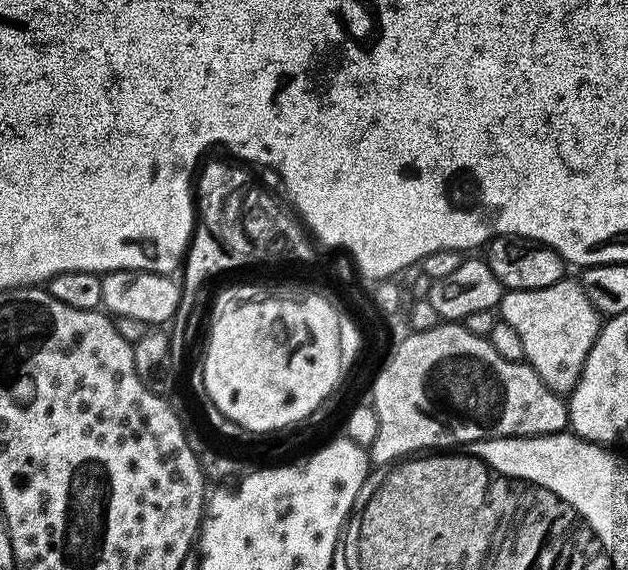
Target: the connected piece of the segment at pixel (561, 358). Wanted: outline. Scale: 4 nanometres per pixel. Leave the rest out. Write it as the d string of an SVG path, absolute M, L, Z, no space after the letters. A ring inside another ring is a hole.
M565 277L554 285L546 285L546 289L505 290L498 315L522 337L525 360L544 384L557 393L571 393L602 326L602 316L590 305L582 285L575 278Z

